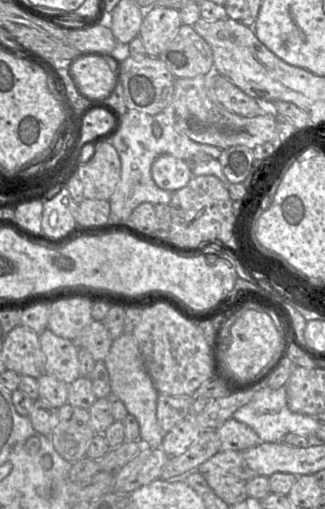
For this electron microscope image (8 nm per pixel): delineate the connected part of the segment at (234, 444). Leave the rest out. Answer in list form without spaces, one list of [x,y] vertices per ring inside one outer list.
[[[233,418],[224,422],[217,432],[223,451],[243,452],[260,443],[258,435],[251,427]]]

